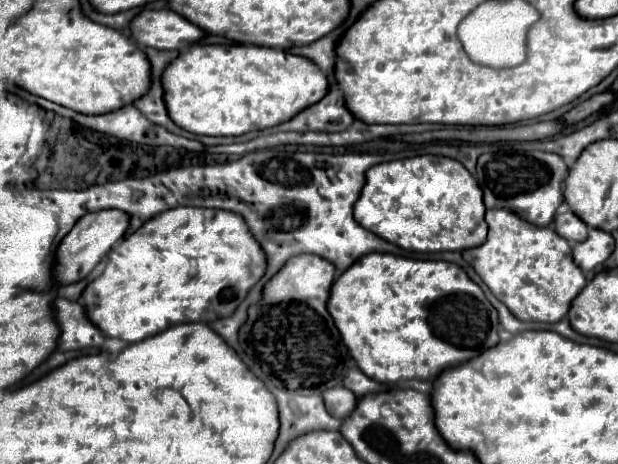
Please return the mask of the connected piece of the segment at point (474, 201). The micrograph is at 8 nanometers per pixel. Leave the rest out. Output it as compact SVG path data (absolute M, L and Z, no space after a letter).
M418 155L402 161L390 161L374 165L366 171L366 185L354 205L354 219L374 235L388 239L406 251L418 253L440 253L440 251L464 251L484 243L488 227L484 221L482 191L470 171L448 157L442 155Z

